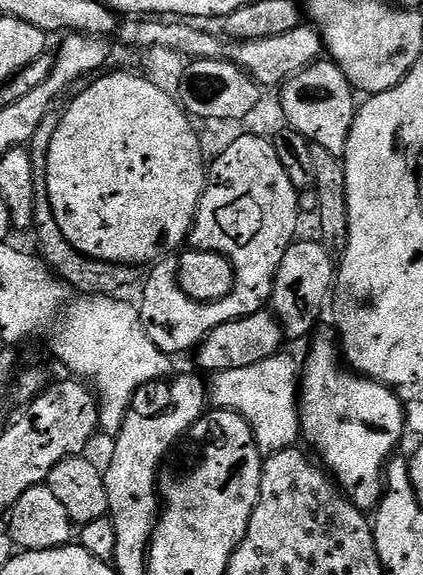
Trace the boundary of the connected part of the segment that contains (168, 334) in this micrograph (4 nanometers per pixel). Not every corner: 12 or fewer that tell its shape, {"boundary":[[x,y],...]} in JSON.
{"boundary":[[273,140],[213,158],[188,245],[234,285],[193,301],[178,261],[145,274],[148,339],[171,355],[267,308],[300,190]]}

